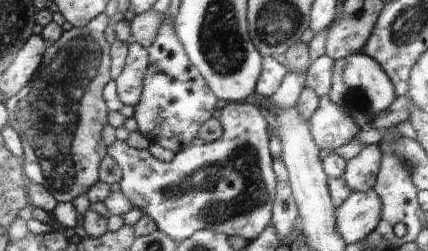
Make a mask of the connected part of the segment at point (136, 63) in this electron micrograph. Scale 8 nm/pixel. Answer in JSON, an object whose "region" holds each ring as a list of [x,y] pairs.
{"region":[[[131,41],[123,69],[116,79],[117,95],[123,105],[135,107],[141,101],[145,85],[145,73],[149,69],[149,49],[142,44]]]}

